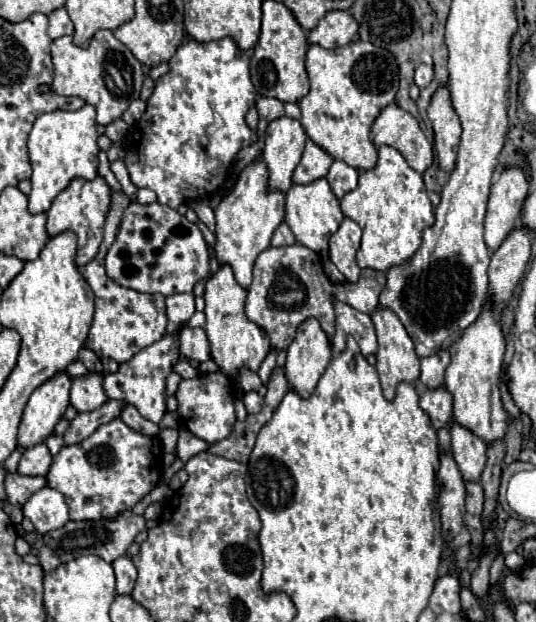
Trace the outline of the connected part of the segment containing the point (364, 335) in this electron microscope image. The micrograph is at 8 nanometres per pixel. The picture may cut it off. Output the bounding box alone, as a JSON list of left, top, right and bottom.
[333,302,377,356]

